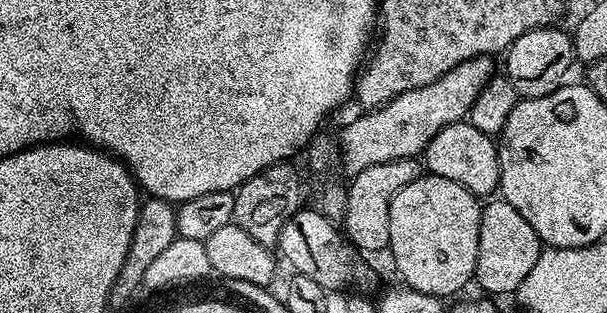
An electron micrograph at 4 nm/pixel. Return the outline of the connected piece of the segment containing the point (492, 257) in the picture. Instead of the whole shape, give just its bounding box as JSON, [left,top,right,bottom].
[474,198,544,297]

